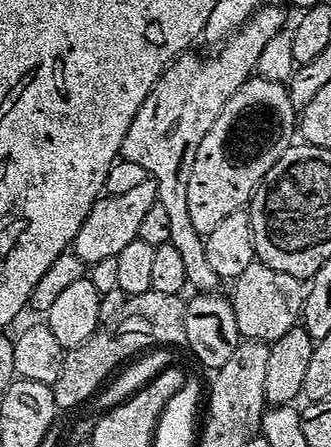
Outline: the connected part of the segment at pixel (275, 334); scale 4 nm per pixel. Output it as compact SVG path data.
M255 261L240 273L238 279L233 280L234 296L229 296L229 303L234 308L238 334L243 340L257 339L267 345L275 343L288 329L292 329L299 322L302 313L302 300L304 298L303 280L292 277L292 273L280 273L280 269L272 269L268 265Z

